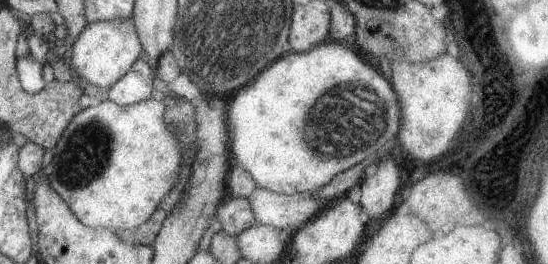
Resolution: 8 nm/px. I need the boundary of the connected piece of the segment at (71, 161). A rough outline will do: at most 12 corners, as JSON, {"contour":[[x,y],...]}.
{"contour":[[157,95],[70,120],[48,183],[80,223],[145,224],[183,151]]}

